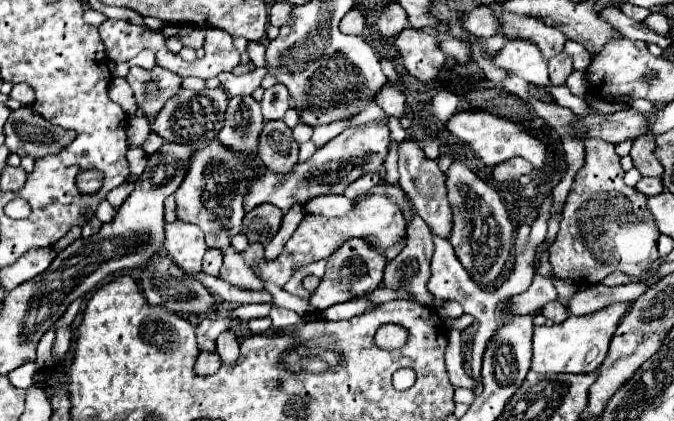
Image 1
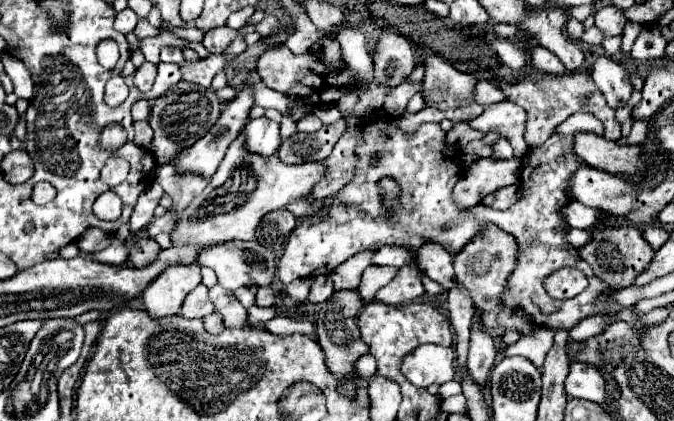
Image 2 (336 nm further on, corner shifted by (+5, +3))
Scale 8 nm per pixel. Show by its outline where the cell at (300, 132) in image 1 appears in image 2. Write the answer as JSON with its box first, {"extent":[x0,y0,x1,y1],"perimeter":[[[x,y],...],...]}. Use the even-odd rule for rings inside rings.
{"extent":[298,115,322,133],"perimeter":[[[306,115],[300,123],[298,123],[298,131],[304,131],[304,133],[314,133],[322,127],[322,121],[316,117],[316,115]]]}

